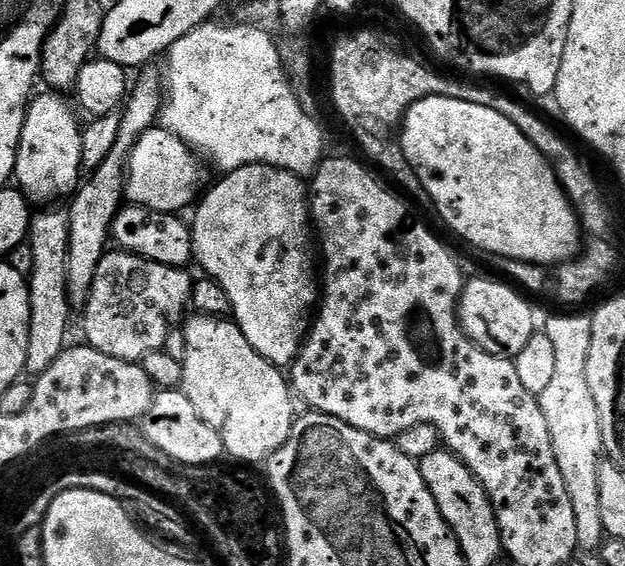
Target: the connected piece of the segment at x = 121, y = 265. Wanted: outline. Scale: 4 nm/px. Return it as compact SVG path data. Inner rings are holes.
M105 252L98 263L88 301L82 306L83 340L102 355L140 363L150 351L163 349L172 329L181 324L184 308L189 308L192 299L194 277L187 268L175 269L133 253L112 252Z

